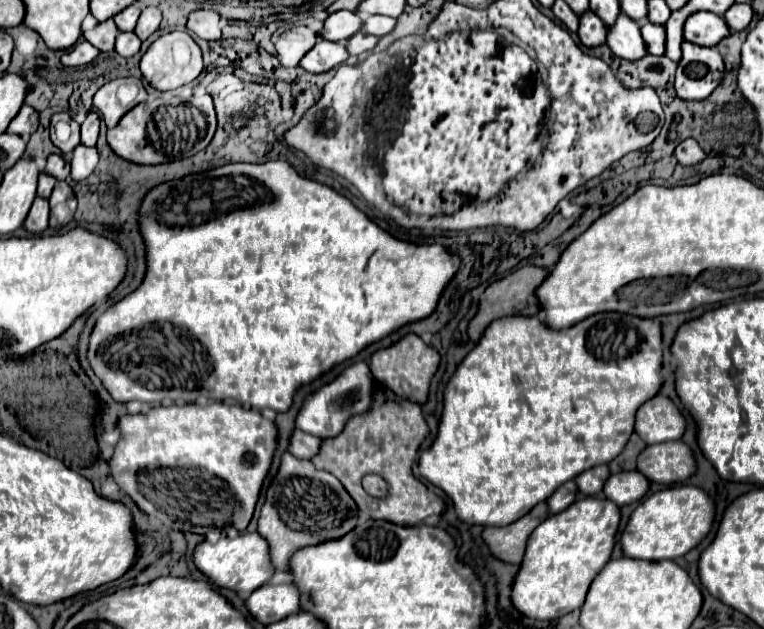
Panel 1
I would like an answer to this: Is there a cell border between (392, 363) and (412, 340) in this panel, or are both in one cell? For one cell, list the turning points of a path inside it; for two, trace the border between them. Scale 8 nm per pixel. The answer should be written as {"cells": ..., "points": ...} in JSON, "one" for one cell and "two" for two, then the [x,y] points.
{"cells":"one","points":[[404,351]]}

